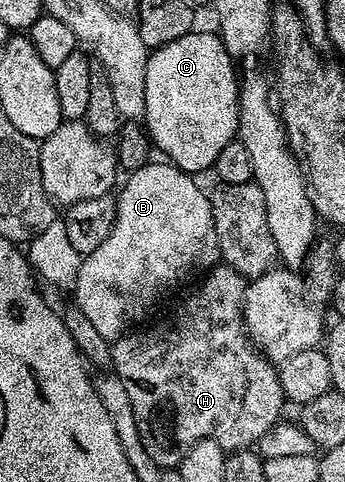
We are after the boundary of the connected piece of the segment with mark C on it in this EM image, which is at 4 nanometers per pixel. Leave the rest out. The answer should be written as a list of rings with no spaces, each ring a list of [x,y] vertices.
[[[191,31],[172,39],[164,47],[153,50],[146,59],[144,75],[144,128],[163,158],[185,173],[199,175],[216,163],[220,151],[238,135],[238,87],[239,74],[236,62],[228,55],[221,36],[217,32]]]

